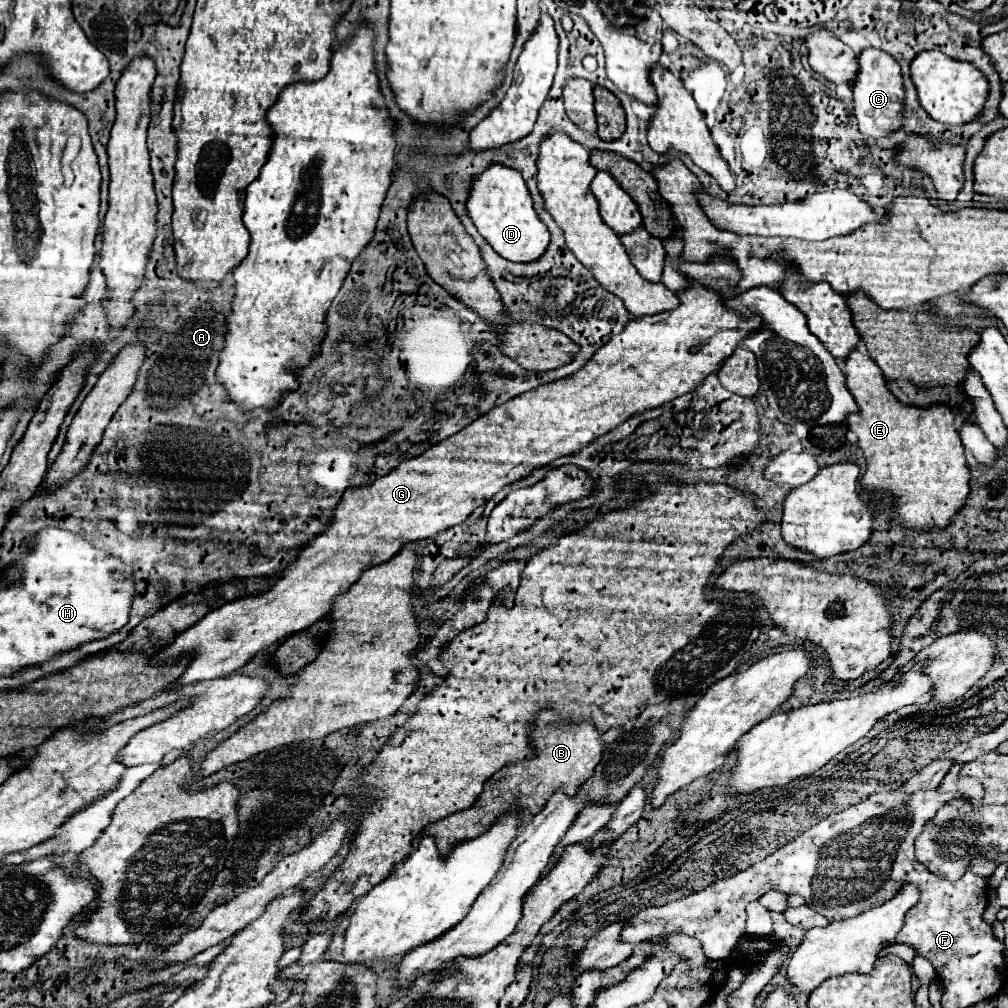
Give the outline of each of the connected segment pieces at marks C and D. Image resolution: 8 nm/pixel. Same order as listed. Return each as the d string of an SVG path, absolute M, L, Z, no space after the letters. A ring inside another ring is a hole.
M873 47L863 49L859 55L859 73L853 83L853 103L855 103L855 117L859 121L859 131L867 137L881 139L901 129L903 101L905 101L905 87L901 67L897 65L897 61L881 49Z
M491 165L489 169L485 169L485 173L481 173L473 183L467 211L487 243L501 257L513 263L537 261L537 257L541 257L549 247L551 233L535 213L529 189L521 173L517 173L515 169L507 169L505 165Z

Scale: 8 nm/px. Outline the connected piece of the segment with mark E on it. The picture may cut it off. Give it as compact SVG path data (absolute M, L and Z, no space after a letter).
M851 351L847 357L849 361L843 363L843 373L847 379L847 387L851 395L855 397L859 405L859 413L853 413L847 417L849 429L857 433L859 447L863 451L867 471L861 477L861 487L865 493L887 493L893 497L895 509L891 523L903 525L913 531L933 531L933 529L945 529L951 525L953 517L959 513L959 509L965 505L965 499L969 495L969 467L965 461L965 449L961 443L961 437L955 429L953 413L947 405L931 405L931 407L911 407L903 405L885 385L885 377L877 363L873 363L867 355L861 351Z

